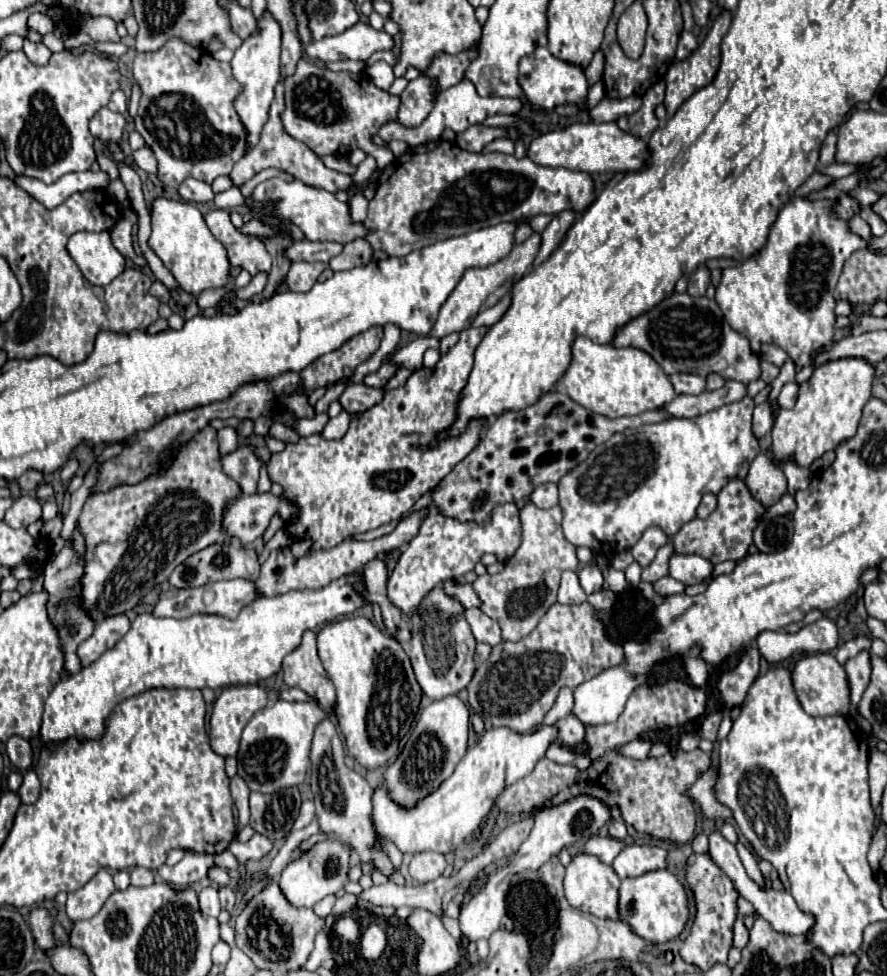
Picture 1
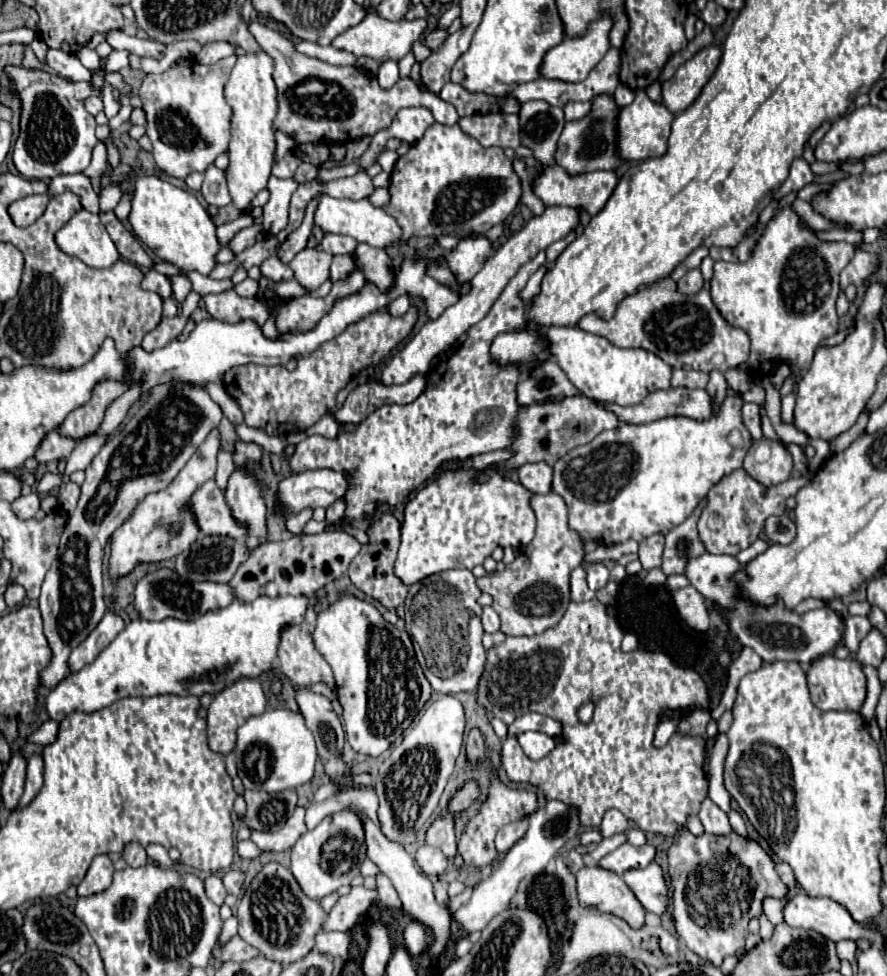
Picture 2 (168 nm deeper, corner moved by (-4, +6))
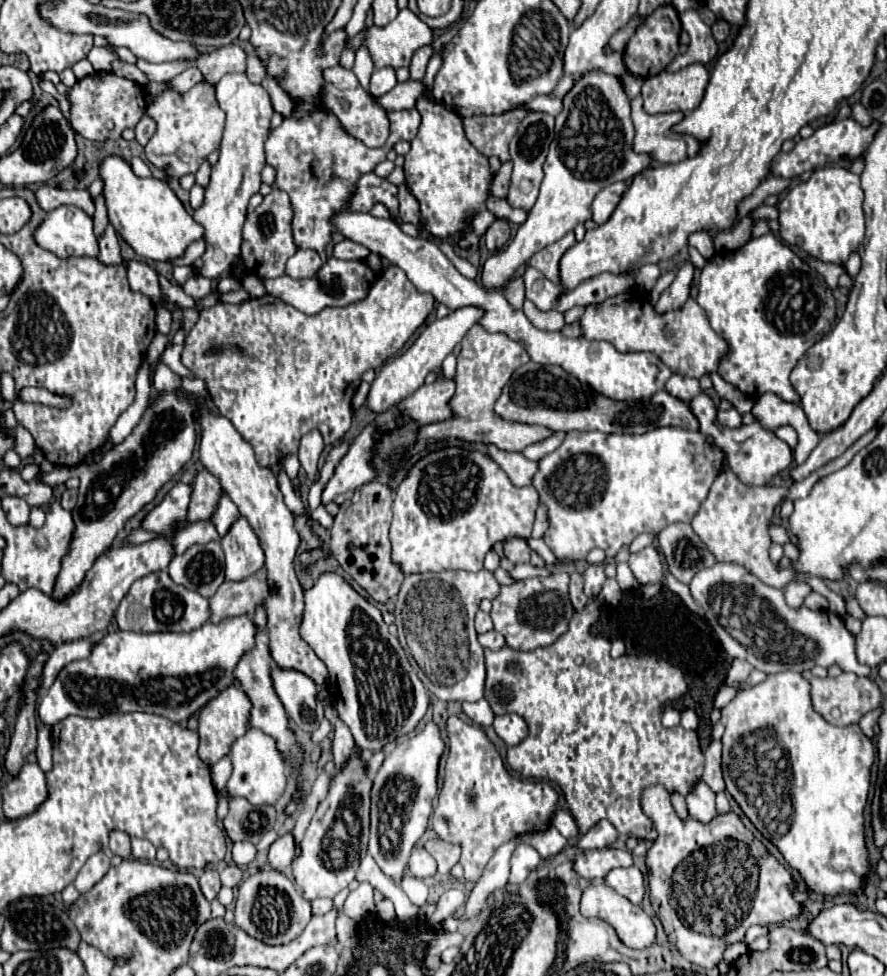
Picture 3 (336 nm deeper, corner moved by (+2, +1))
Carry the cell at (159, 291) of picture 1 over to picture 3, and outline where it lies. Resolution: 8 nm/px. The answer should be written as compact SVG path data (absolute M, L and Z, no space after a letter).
M128 261L126 271L128 271L128 283L130 283L132 291L140 291L146 297L150 297L154 303L158 303L158 299L160 299L158 273L142 261Z

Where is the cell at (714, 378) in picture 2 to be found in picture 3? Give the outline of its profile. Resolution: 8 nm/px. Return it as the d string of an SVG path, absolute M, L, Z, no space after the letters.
M706 393L696 395L688 407L694 413L694 417L700 423L700 431L706 435L712 435L716 441L716 447L722 447L722 451L726 451L726 461L728 467L732 469L732 473L736 473L736 477L746 483L746 485L766 485L774 475L786 471L792 463L792 449L788 447L788 443L784 443L782 439L778 439L772 431L762 429L758 423L752 425L742 425L738 429L726 429L716 421L716 407L712 403L712 399L704 399L708 397Z

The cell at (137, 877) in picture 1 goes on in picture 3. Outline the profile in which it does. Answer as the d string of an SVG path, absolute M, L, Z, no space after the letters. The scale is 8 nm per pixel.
M110 831L110 843L108 843L110 851L114 855L120 855L122 859L130 857L130 837L124 831Z

